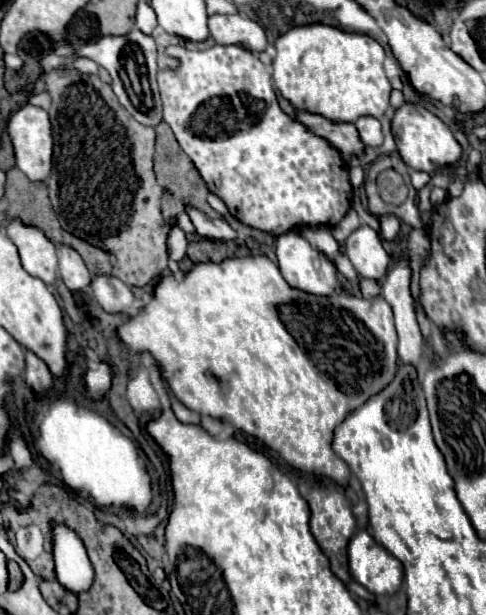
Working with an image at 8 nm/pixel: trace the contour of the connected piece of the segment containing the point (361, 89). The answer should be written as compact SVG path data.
M309 24L279 36L275 48L273 82L293 108L303 108L335 122L355 122L359 116L381 118L387 114L391 84L383 70L385 52L371 36L325 24Z

